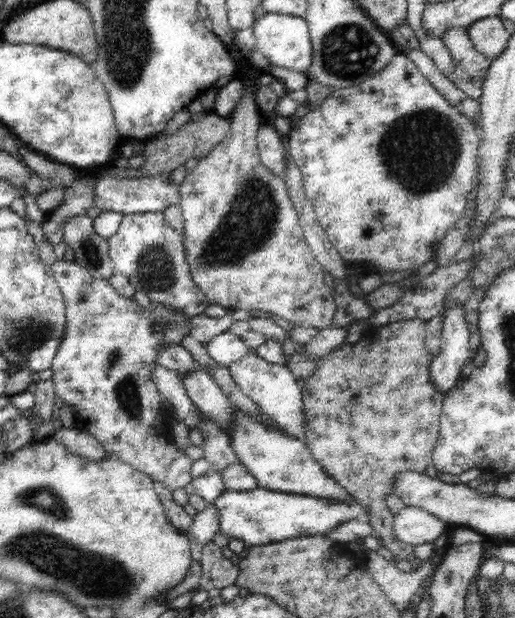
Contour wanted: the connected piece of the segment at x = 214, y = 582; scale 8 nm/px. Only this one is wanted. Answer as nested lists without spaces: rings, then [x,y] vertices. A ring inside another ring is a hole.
[[[212,540],[202,546],[201,566],[202,579],[200,587],[205,591],[220,589],[234,585],[238,578],[239,568],[232,564],[230,559],[222,555],[222,548],[218,547]]]

